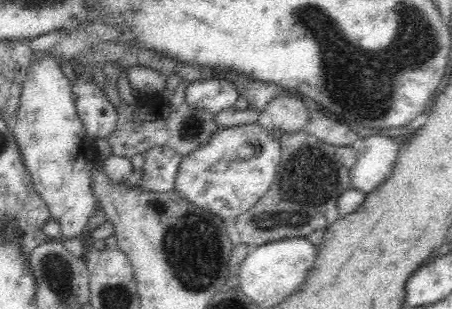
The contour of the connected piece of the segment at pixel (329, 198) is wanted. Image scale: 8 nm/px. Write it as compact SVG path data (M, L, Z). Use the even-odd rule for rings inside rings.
M305 129L295 133L273 131L281 143L281 159L274 182L257 205L244 214L239 214L234 222L240 234L240 243L243 242L252 247L285 238L306 237L315 230L326 230L336 219L340 218L337 207L339 196L342 196L342 193L351 186L348 169L343 168L336 160L334 146L308 134Z

